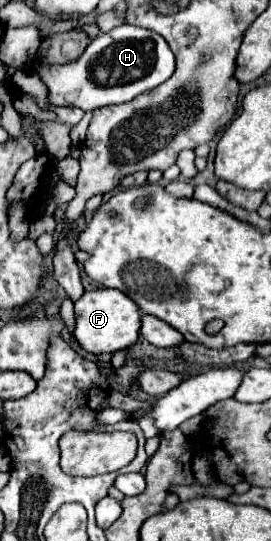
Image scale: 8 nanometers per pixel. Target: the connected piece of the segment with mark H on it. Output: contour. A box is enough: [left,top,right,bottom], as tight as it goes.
[38,24,174,112]

